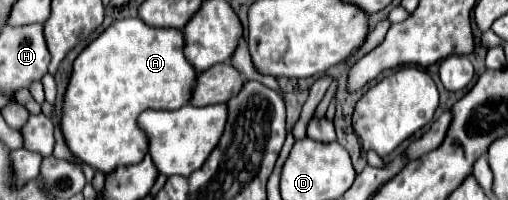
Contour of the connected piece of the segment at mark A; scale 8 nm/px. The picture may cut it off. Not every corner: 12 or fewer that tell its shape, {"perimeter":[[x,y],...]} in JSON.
{"perimeter":[[123,18],[75,58],[73,156],[137,164],[143,110],[189,102],[183,32]]}

